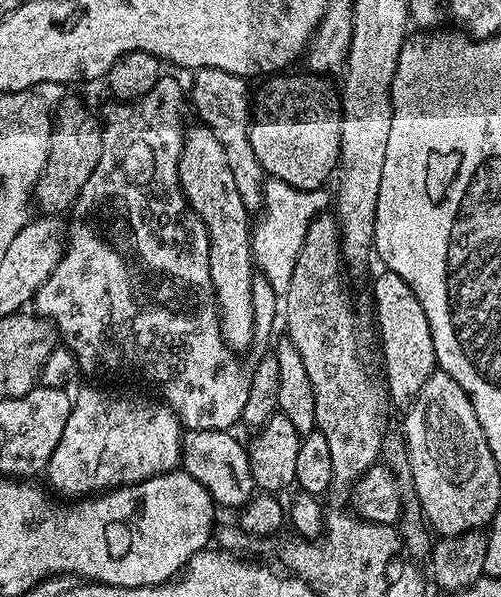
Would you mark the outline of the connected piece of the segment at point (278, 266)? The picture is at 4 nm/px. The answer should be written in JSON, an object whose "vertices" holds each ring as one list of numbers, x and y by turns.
{"vertices":[[270,180,264,186,264,213,262,219,255,221,252,226,252,251,257,269,266,277,265,281,275,294,285,295,292,268,296,268,296,260,302,251,304,238,310,227,310,221,331,205,332,198,326,195,325,189,297,190,287,182]]}

